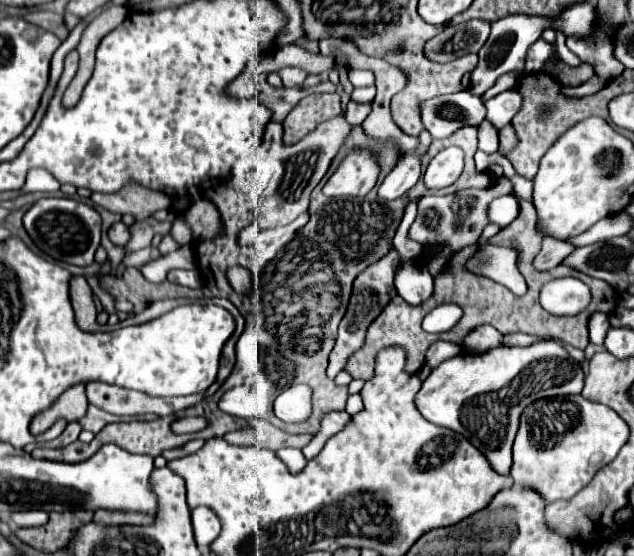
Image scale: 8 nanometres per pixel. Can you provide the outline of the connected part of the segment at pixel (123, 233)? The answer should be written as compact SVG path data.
M117 222L117 224L113 224L113 226L109 228L109 240L111 240L113 244L125 248L127 242L129 242L129 238L131 238L131 232L129 232L129 228L127 228L123 222Z

